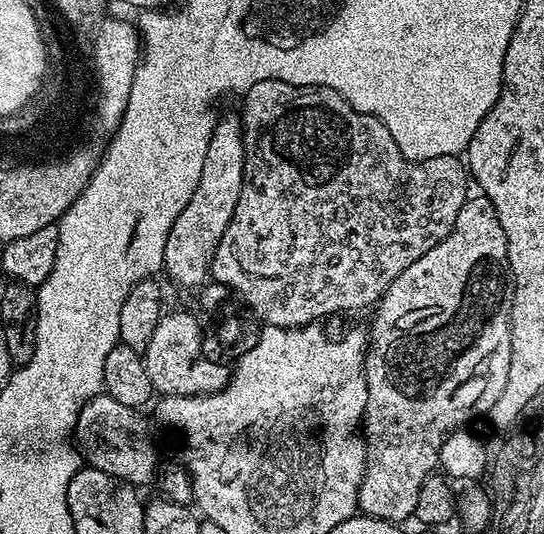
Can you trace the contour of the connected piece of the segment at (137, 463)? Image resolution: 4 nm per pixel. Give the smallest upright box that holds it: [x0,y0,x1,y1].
[74,393,160,488]

